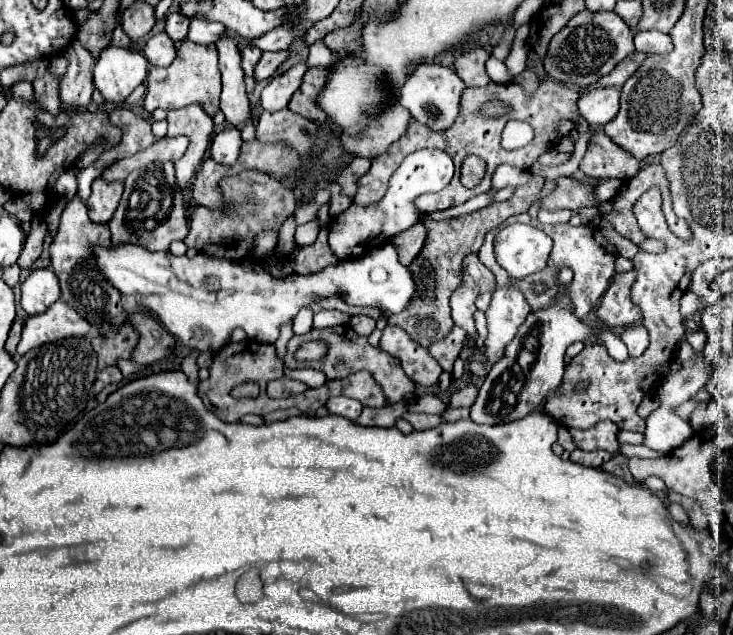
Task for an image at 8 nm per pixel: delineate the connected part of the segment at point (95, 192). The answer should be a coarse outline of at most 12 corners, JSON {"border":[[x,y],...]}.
{"border":[[96,177],[88,215],[108,223],[122,195],[122,181]]}

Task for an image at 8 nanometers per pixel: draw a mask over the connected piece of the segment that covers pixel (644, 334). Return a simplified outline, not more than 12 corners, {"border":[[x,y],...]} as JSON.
{"border":[[640,325],[628,327],[620,339],[630,357],[648,349],[648,331]]}

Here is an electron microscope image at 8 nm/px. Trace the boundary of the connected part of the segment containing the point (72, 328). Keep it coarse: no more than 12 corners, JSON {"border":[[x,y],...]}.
{"border":[[58,299],[26,319],[18,353],[64,337],[84,337],[90,323]]}

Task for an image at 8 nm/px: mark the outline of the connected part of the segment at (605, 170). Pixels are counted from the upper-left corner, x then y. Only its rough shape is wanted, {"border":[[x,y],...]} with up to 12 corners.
{"border":[[604,131],[590,139],[580,171],[594,179],[626,181],[640,171]]}

